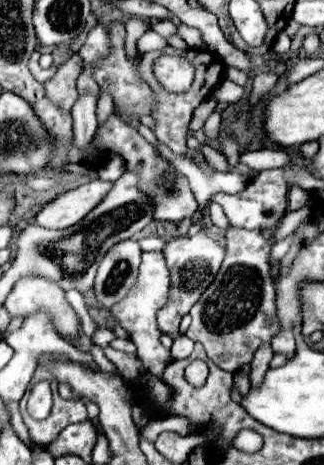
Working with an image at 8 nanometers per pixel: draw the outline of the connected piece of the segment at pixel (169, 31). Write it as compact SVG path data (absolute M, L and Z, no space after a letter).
M153 21L153 23L151 23L151 29L157 31L159 35L163 35L163 37L177 35L177 25L173 25L171 21Z

